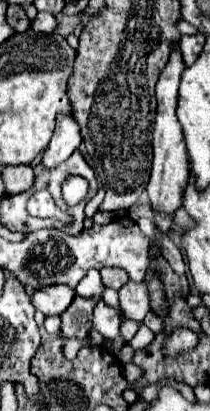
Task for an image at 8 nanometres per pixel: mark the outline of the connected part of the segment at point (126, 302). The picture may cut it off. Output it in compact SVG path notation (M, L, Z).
M128 282L120 288L118 296L120 296L120 310L124 318L142 322L144 316L150 312L149 294L144 284Z

